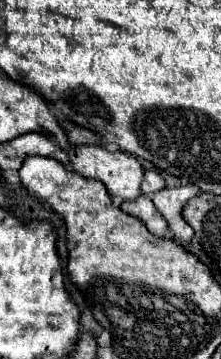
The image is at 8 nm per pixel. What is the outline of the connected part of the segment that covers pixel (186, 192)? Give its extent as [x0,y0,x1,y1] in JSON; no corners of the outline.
[153,184,201,245]

